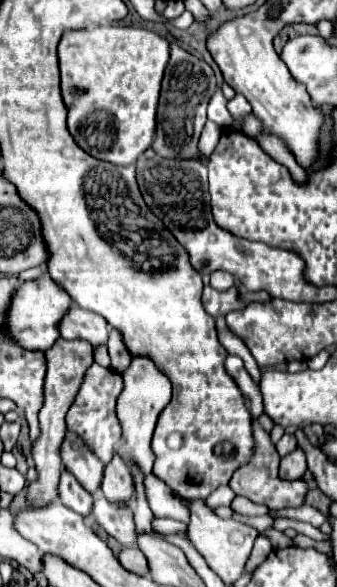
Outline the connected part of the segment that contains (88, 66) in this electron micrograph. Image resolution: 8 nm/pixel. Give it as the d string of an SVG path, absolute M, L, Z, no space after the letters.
M97 26L91 30L67 30L59 42L61 96L69 110L67 124L75 142L93 158L117 166L135 164L151 146L161 80L169 62L169 42L145 28Z

